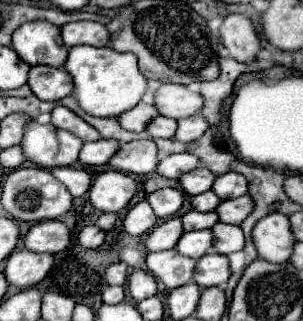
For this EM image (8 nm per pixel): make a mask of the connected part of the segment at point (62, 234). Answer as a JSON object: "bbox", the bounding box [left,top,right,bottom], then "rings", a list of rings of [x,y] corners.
{"bbox":[24,221,70,253],"rings":[[[40,221],[24,237],[24,247],[34,253],[60,253],[70,245],[70,229],[60,221]]]}

